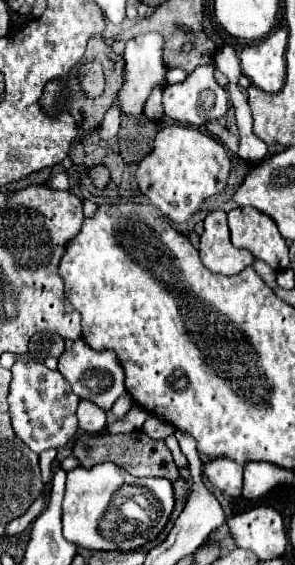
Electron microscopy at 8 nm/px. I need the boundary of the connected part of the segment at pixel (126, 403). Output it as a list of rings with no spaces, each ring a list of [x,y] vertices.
[[[125,392],[125,394],[123,394],[123,396],[113,404],[111,412],[113,412],[117,418],[123,418],[129,410],[131,410],[131,396]]]

